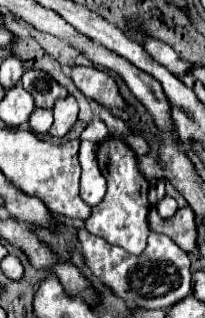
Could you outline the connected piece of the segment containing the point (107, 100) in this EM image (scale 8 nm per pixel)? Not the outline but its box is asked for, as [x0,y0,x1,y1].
[72,67,126,109]

